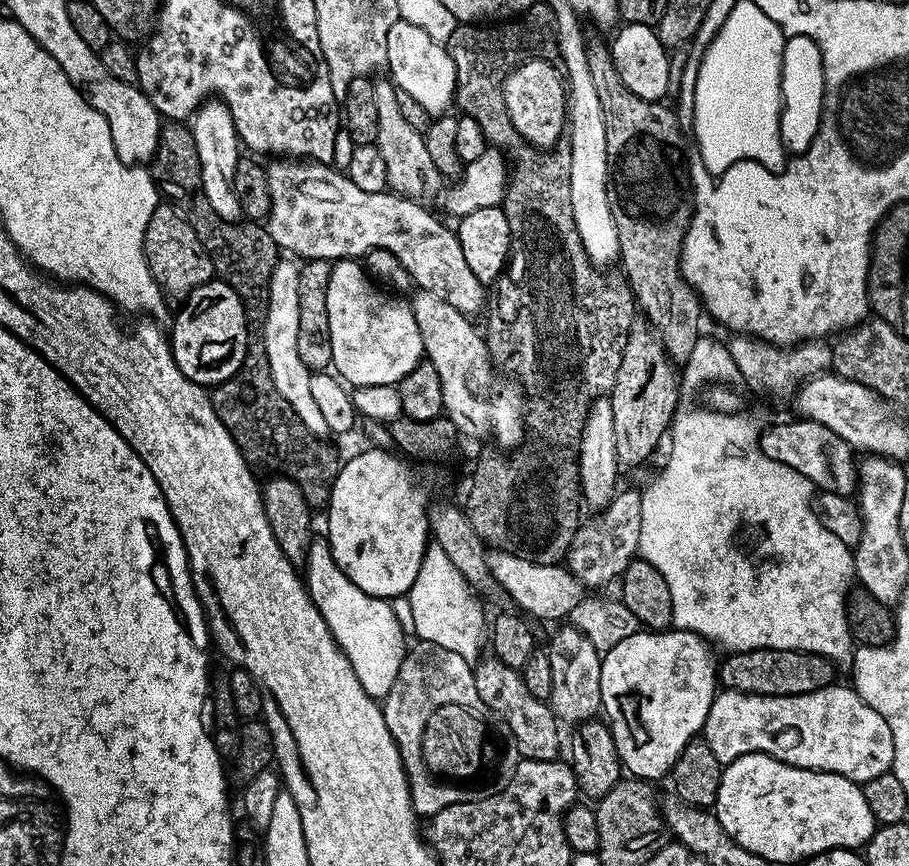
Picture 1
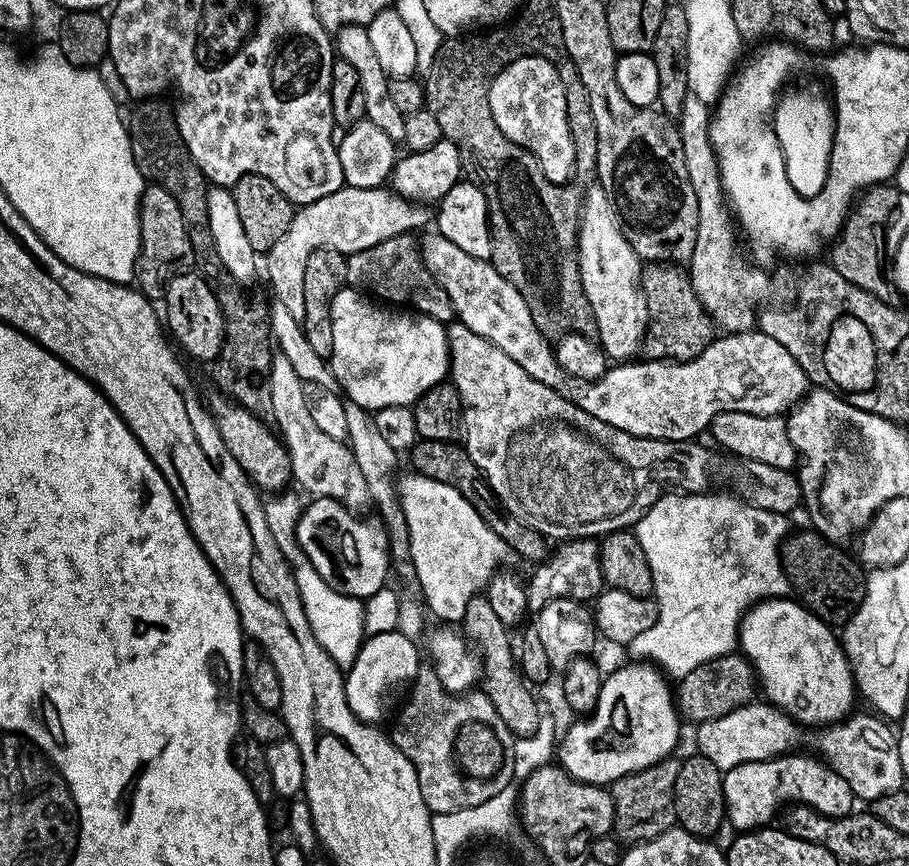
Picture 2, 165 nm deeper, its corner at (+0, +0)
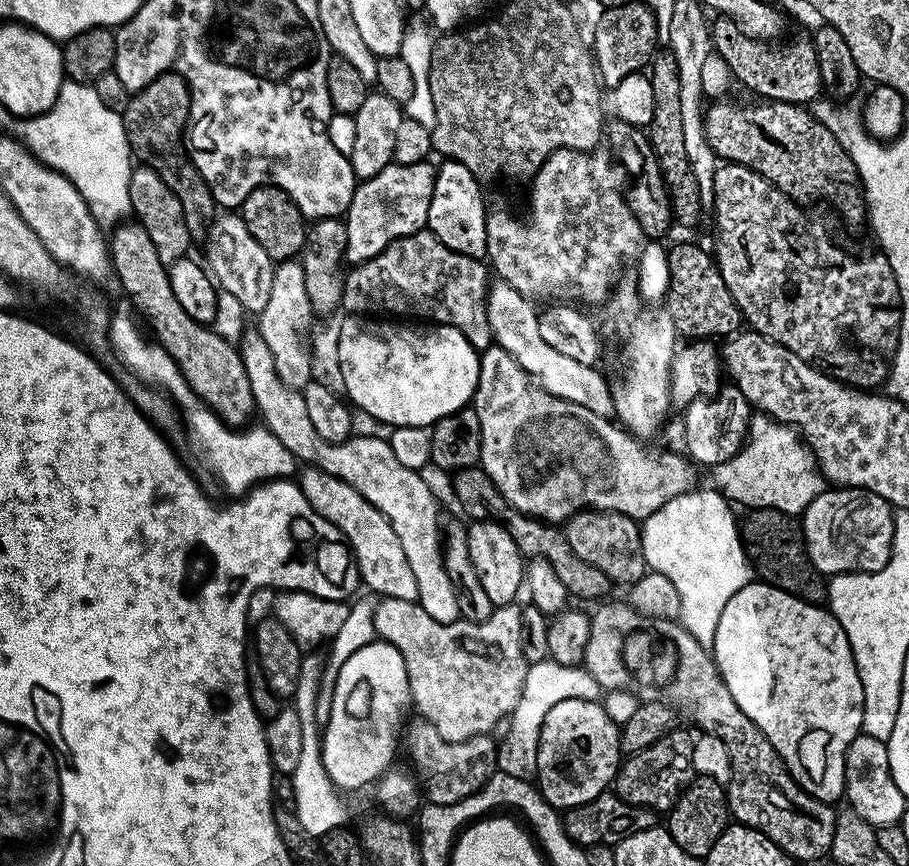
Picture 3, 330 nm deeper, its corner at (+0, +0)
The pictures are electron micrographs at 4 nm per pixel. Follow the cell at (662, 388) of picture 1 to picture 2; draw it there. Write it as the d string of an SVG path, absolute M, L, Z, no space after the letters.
M648 262L640 270L640 288L648 300L648 329L644 332L642 352L650 360L693 360L714 339L712 317L698 302L687 271L675 264Z

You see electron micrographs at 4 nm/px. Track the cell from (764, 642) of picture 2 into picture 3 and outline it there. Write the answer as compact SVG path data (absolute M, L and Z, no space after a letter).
M753 582L742 586L742 590L738 590L738 594L734 594L734 598L730 598L730 602L726 602L726 610L722 610L722 618L714 621L714 627L716 629L712 632L712 644L710 643L712 658L716 661L716 669L720 671L725 686L730 690L730 698L734 698L734 702L738 702L738 710L742 710L742 714L746 714L746 718L750 718L750 722L754 722L758 726L758 730L762 730L762 734L766 734L770 746L774 746L774 750L788 767L789 774L798 782L798 786L802 790L806 790L806 794L818 798L823 804L835 805L836 799L839 796L841 799L846 792L844 759L848 753L850 742L854 742L854 738L861 735L862 710L864 709L862 678L858 678L858 666L854 662L854 654L850 650L850 642L846 638L844 627L839 624L827 607L811 604L809 600L792 596L788 592L783 592L781 588L763 582Z

